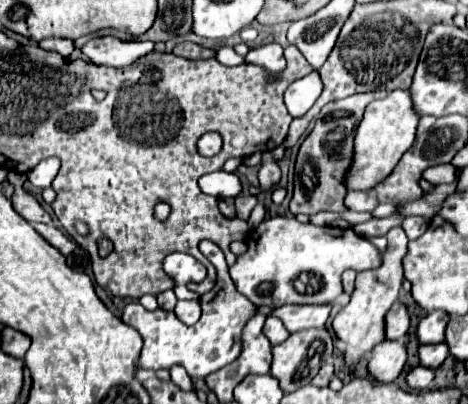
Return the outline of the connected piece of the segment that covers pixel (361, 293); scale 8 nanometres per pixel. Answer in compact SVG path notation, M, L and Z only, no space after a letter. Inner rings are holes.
M400 226L392 228L388 234L388 250L384 252L384 262L378 270L368 270L368 272L360 272L356 278L356 290L352 294L352 300L346 308L342 308L332 322L334 334L344 340L346 350L344 350L344 362L346 366L356 366L366 352L372 352L372 348L376 344L380 344L382 340L386 340L384 334L384 316L390 310L390 306L394 304L398 290L402 286L404 280L404 272L402 272L402 258L408 252L408 238L404 234L404 230Z

